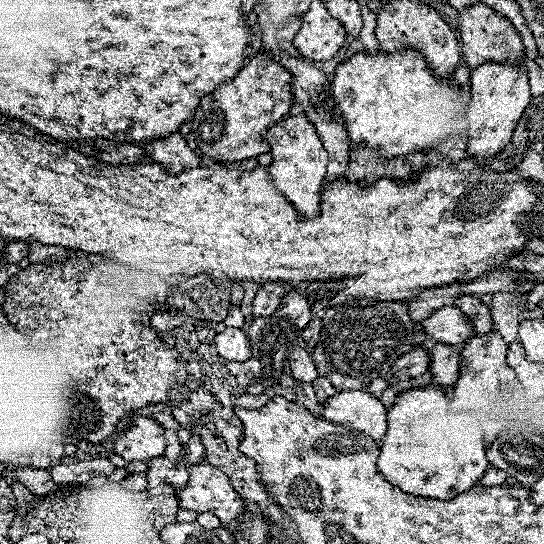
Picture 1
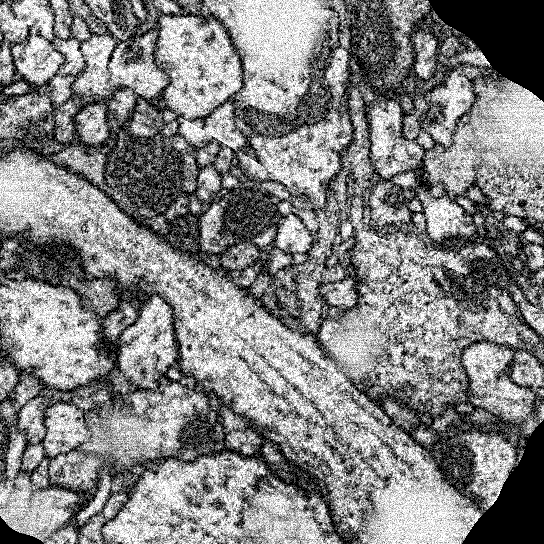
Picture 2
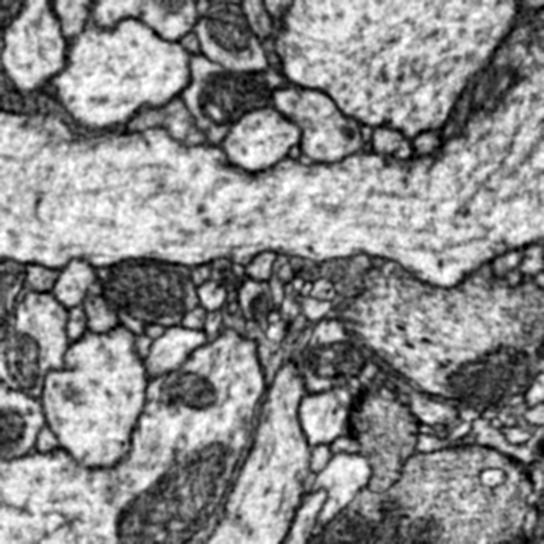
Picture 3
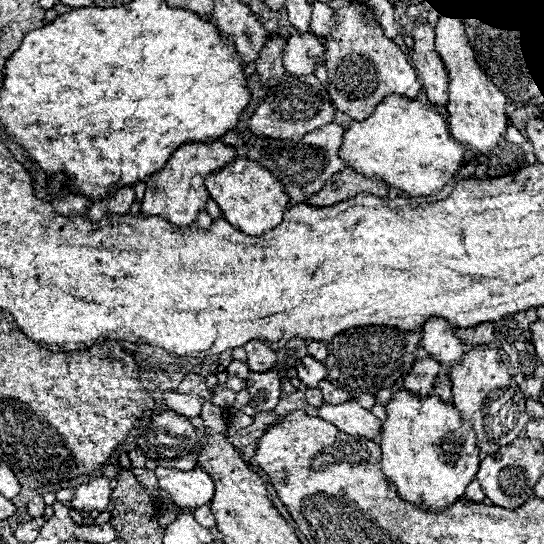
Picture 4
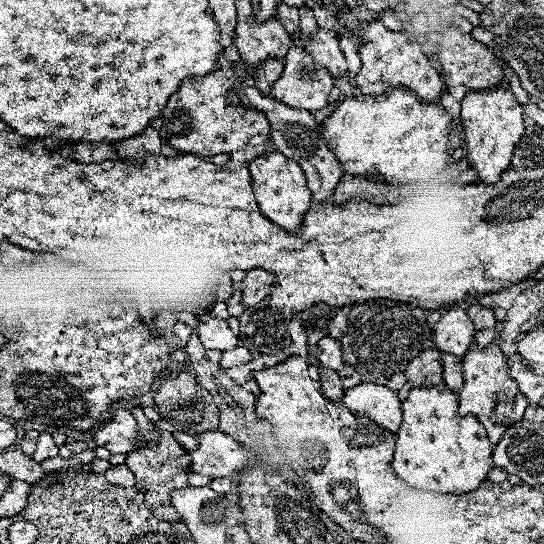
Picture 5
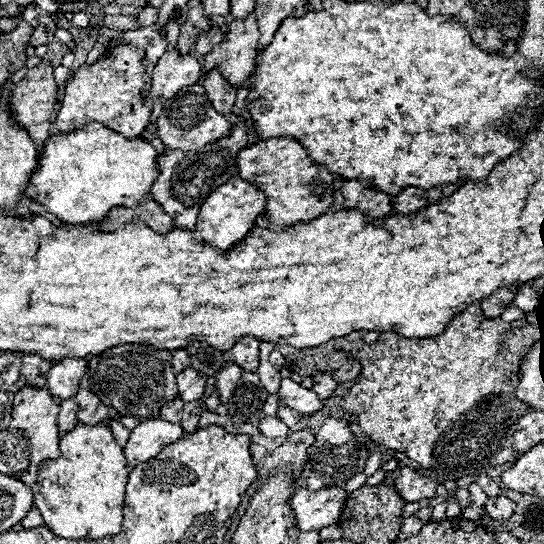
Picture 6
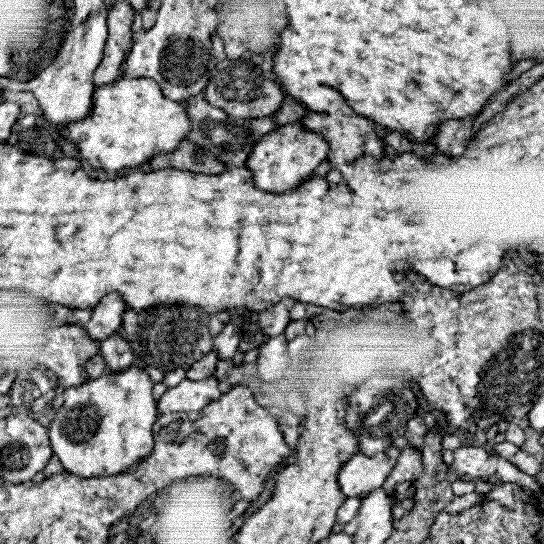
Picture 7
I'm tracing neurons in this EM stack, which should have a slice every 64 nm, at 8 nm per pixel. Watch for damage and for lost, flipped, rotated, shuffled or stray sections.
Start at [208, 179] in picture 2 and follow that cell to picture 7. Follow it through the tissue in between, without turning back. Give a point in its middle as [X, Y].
[227, 343]

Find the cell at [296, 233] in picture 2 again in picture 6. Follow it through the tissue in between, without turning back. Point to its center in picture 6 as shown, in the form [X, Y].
[307, 403]

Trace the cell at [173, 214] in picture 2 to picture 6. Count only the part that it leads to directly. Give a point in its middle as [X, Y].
[181, 358]

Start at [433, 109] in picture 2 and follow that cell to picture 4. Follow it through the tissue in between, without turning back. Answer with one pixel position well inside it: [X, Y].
[183, 538]

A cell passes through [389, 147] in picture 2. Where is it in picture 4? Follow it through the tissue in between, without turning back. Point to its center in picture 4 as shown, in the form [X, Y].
[191, 488]

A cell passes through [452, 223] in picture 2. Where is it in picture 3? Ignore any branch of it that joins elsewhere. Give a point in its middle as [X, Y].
[428, 410]

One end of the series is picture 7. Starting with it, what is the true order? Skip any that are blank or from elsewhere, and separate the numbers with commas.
7, 4, 3, 6, 5, 1, 2

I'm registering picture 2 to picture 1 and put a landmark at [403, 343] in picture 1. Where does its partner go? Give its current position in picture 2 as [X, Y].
[129, 147]

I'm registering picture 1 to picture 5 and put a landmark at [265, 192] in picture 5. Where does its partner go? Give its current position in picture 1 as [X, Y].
[281, 162]

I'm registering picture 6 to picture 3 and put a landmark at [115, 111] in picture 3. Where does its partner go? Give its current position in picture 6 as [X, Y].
[90, 206]

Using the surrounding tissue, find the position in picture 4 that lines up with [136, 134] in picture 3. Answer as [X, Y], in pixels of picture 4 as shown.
[380, 201]

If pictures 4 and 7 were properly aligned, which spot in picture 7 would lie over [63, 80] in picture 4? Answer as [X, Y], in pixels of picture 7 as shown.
[453, 35]

